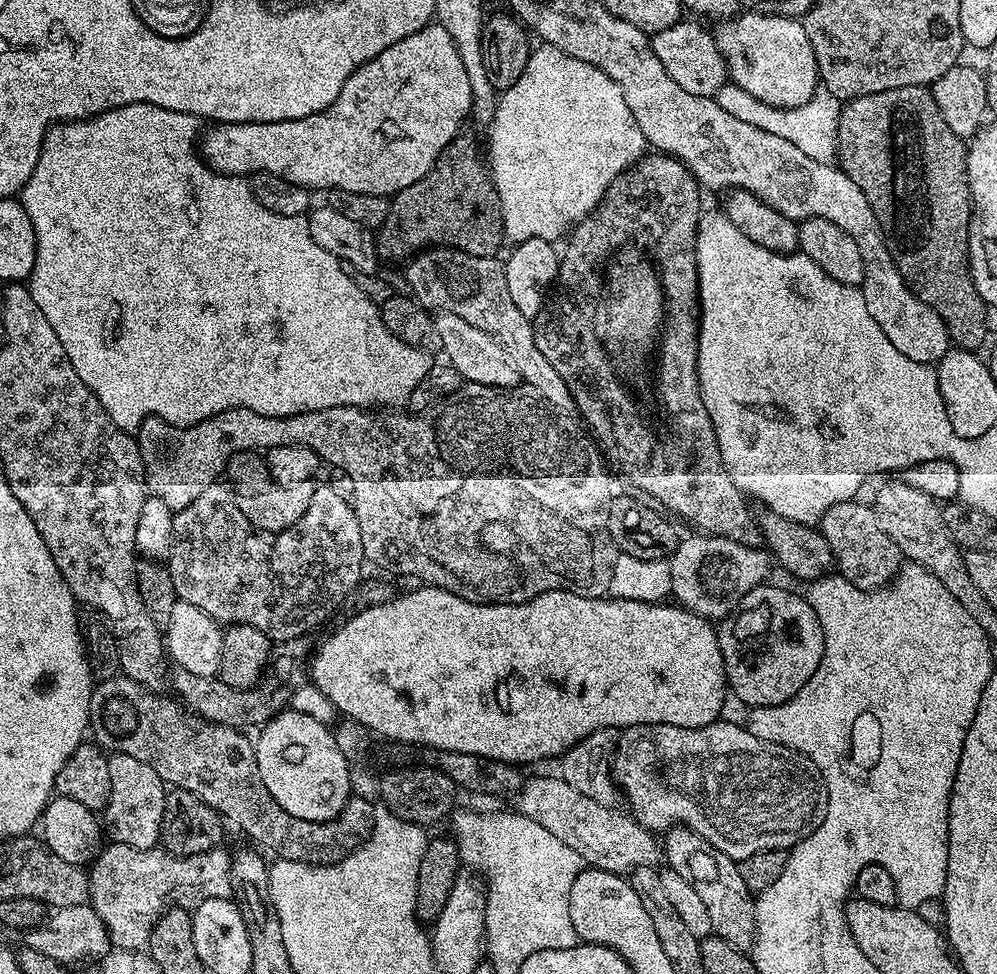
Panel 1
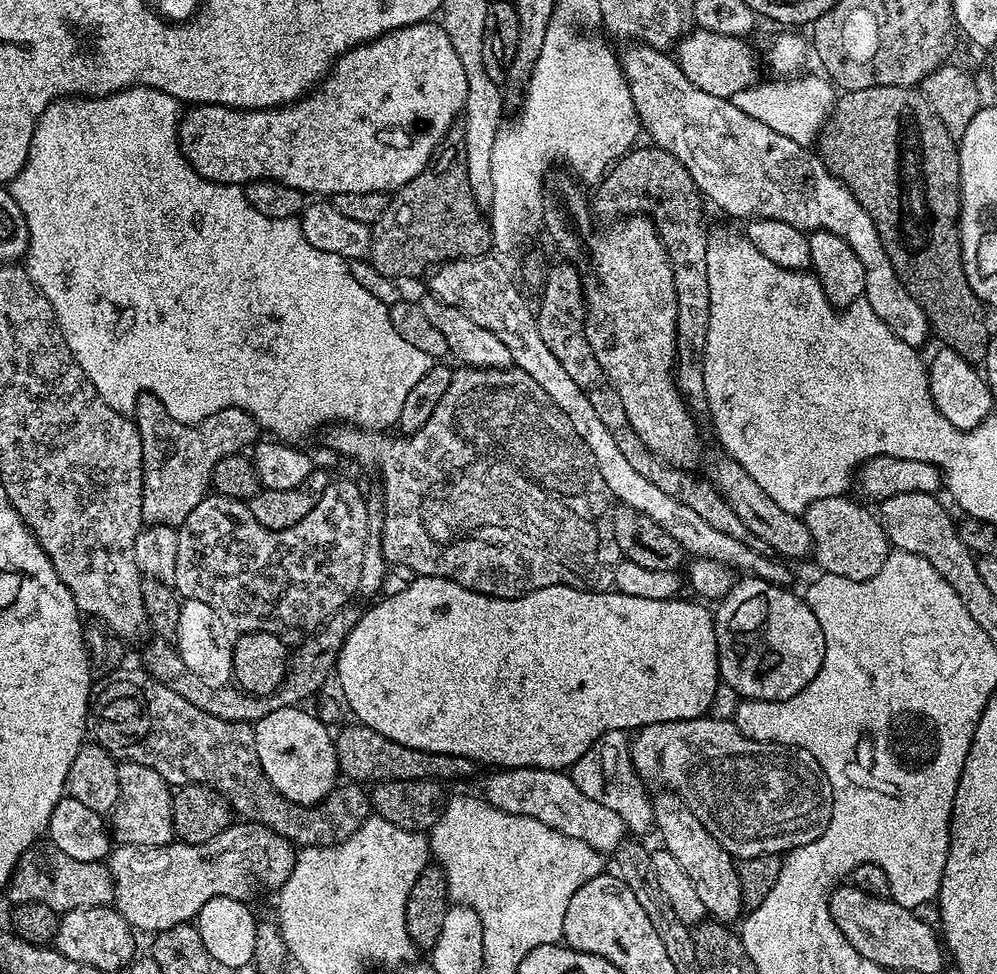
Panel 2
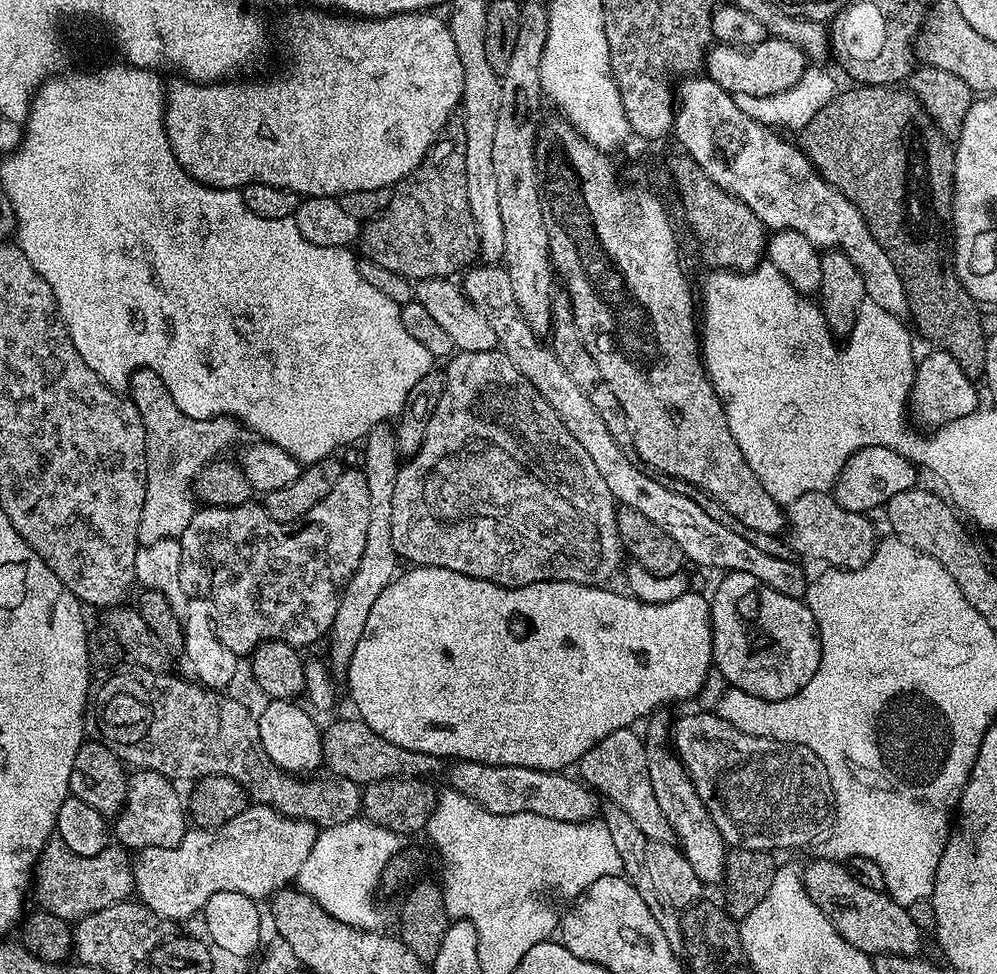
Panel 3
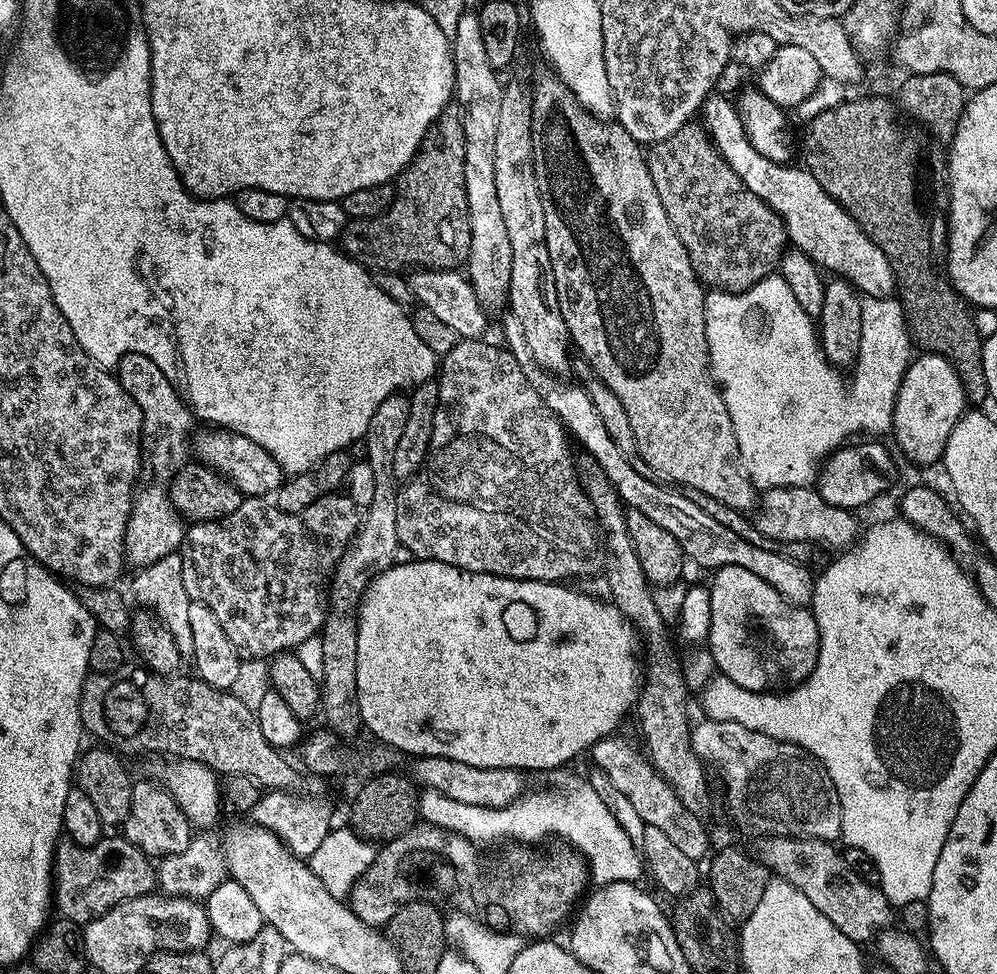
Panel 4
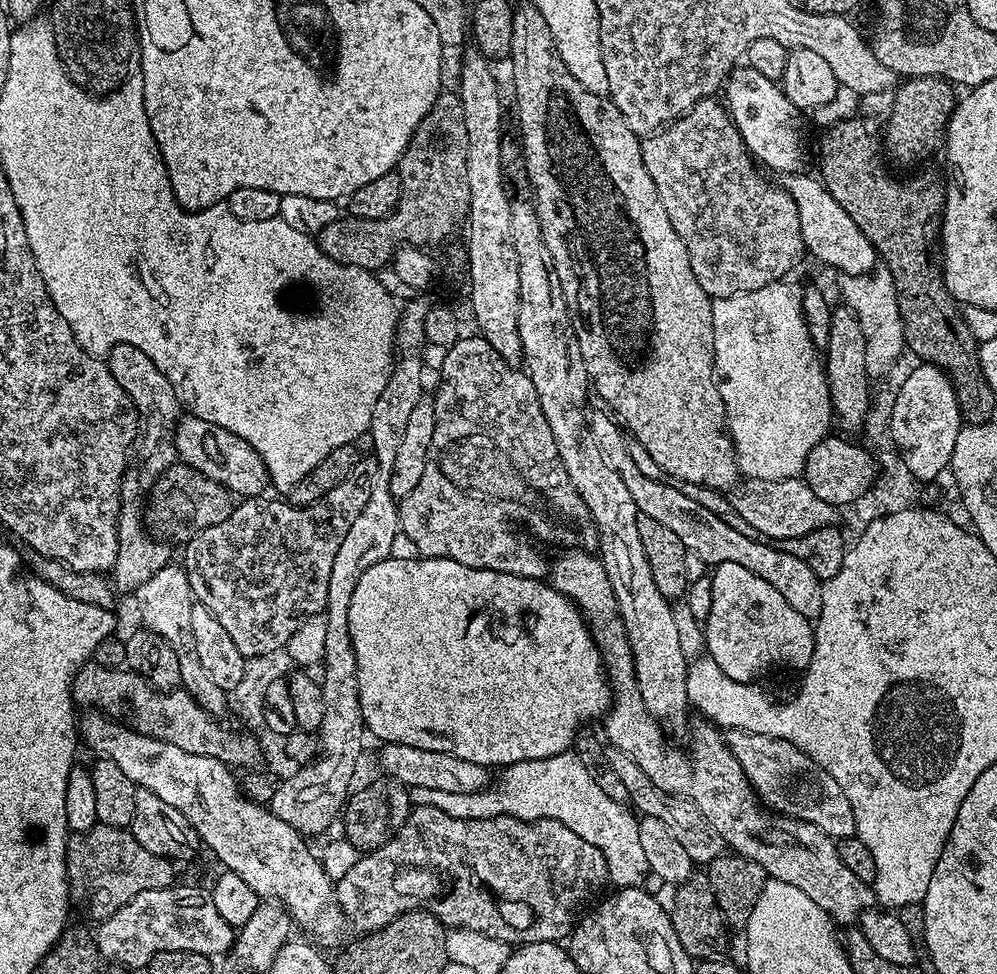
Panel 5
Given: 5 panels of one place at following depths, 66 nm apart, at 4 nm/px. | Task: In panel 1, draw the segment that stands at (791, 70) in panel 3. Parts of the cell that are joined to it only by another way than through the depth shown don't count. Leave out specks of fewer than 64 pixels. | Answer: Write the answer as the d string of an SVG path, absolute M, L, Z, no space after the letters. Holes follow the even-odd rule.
M684 18L672 24L668 29L658 30L651 33L650 43L658 62L666 66L666 74L695 96L715 97L716 91L729 83L728 67L724 61L724 56L718 50L716 37L711 31L707 32L703 28L705 25L700 22L693 22L691 19ZM696 23L696 24L691 24ZM701 24L701 25L700 25Z

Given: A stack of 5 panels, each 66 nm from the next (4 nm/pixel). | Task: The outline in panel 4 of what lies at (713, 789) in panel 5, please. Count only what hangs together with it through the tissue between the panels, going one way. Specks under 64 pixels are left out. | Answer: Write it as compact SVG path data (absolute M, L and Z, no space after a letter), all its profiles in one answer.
M769 836L759 843L754 849L758 859L779 879L802 890L802 894L814 902L816 910L826 914L826 918L846 934L849 942L875 941L876 935L893 927L894 905L879 886L868 884L858 873L850 870L835 843L798 836Z

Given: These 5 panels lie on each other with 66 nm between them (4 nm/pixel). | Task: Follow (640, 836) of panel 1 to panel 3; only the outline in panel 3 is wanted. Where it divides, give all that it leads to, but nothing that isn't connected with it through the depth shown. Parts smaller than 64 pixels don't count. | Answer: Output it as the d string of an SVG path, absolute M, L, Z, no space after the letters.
M461 760L451 765L448 780L451 791L460 792L477 808L484 808L490 814L538 814L551 820L571 824L588 822L597 815L597 797L579 779L571 780L564 772L543 772L522 766L494 766Z

